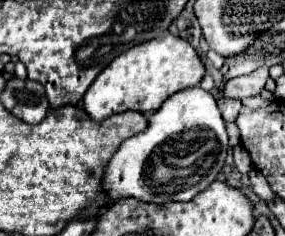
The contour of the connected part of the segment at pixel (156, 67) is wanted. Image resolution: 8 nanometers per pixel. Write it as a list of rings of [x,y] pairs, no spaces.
[[[165,33],[153,41],[139,43],[137,47],[131,47],[129,51],[117,55],[117,59],[113,59],[109,67],[105,67],[97,75],[97,79],[83,95],[83,109],[95,123],[133,109],[143,113],[155,113],[173,93],[185,87],[199,85],[203,75],[205,65],[201,63],[197,51],[181,37]]]

